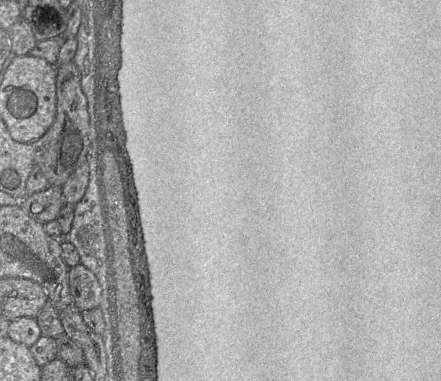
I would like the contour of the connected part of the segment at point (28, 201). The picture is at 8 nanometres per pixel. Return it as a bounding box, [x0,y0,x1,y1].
[20,186,64,225]

